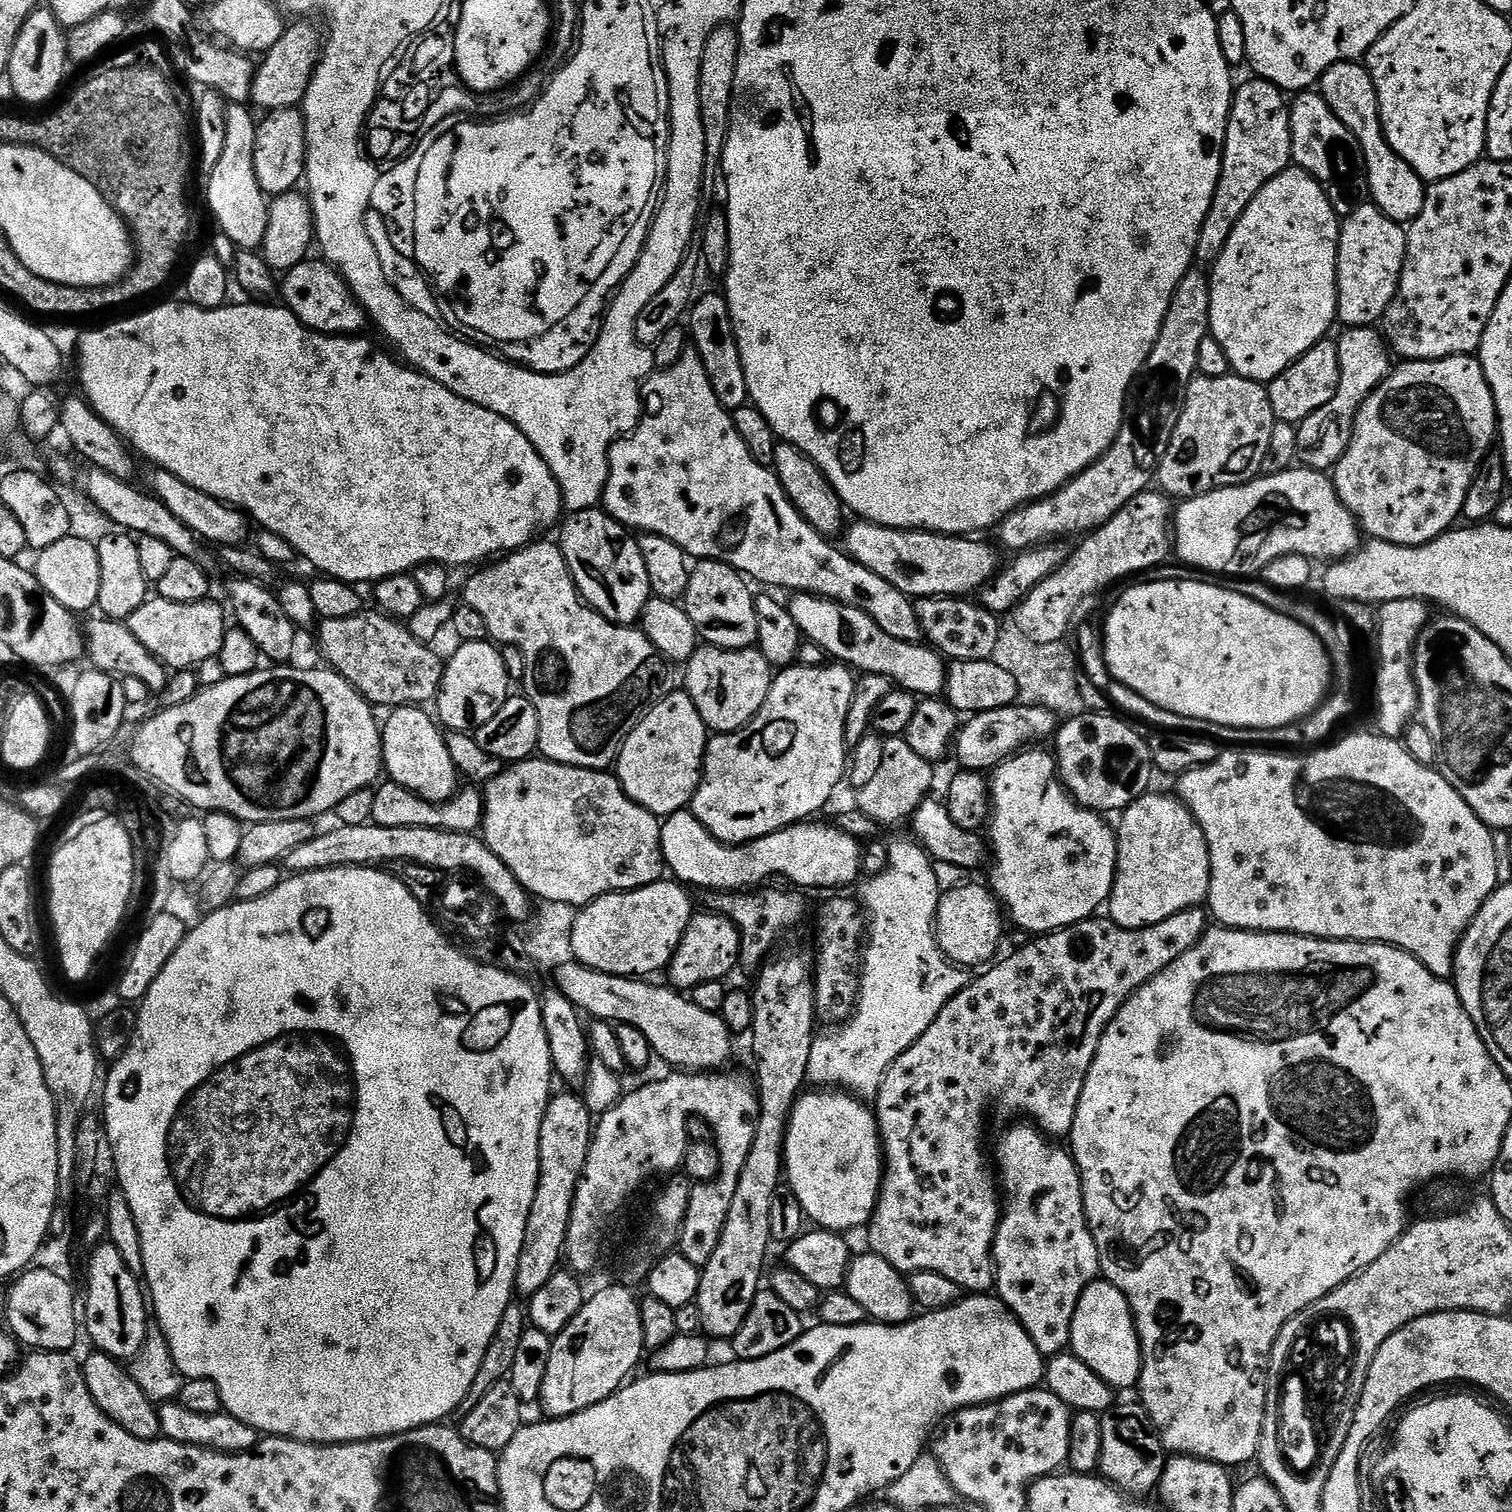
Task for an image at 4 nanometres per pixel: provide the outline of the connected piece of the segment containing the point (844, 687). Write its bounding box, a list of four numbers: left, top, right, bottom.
[690,662,855,844]

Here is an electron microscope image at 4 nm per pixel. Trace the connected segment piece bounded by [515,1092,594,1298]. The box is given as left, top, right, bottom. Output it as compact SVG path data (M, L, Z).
M564 1092L553 1095L549 1099L544 1117L542 1118L542 1130L540 1131L540 1177L538 1178L538 1190L534 1194L534 1206L530 1206L530 1218L526 1222L526 1238L522 1242L522 1254L518 1254L518 1270L516 1271L515 1291L531 1298L550 1282L550 1278L561 1267L562 1253L566 1234L570 1226L570 1214L574 1206L574 1194L576 1187L580 1185L582 1170L586 1166L586 1154L592 1145L592 1133L594 1131L594 1114L584 1104L579 1095L571 1096Z

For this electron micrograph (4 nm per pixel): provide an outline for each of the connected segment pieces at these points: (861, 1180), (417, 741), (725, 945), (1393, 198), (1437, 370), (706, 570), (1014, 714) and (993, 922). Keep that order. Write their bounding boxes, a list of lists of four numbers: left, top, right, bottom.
[[784,1090,884,1234],[382,706,458,804],[670,910,740,990],[1318,62,1426,226],[1331,355,1498,546],[682,560,757,648],[954,703,1058,773],[936,883,1006,970]]

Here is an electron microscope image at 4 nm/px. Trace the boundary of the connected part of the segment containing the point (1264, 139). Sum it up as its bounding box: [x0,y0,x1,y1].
[1196,79,1293,266]

